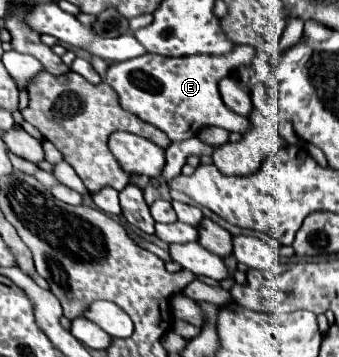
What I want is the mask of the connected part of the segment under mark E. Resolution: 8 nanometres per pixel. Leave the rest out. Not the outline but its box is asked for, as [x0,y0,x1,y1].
[107,45,255,141]

